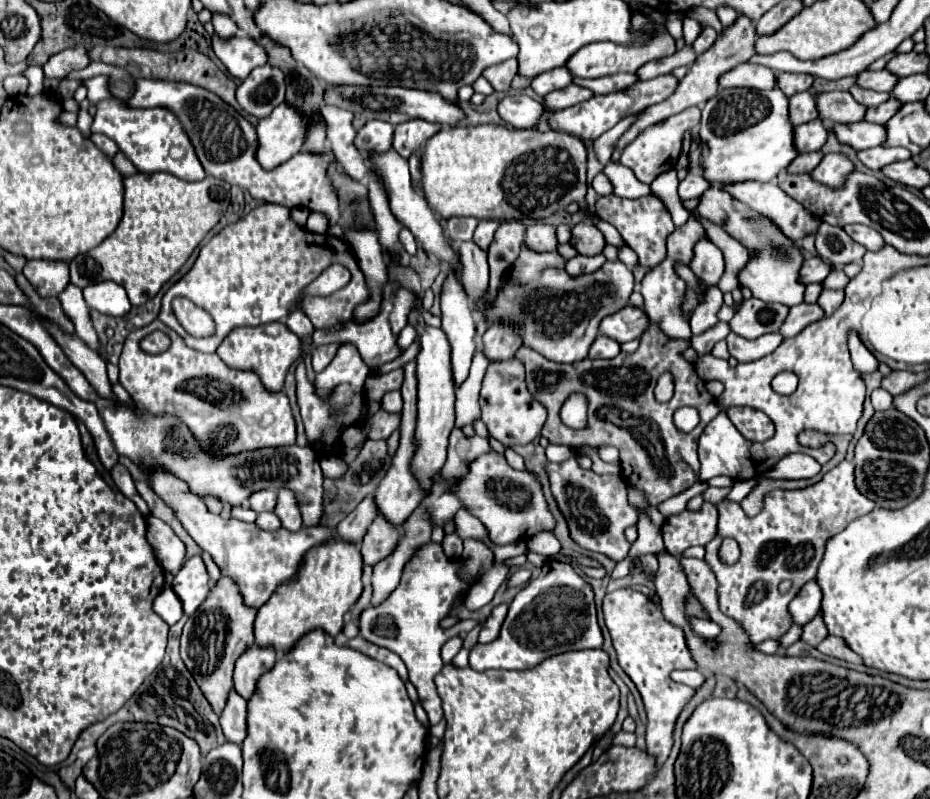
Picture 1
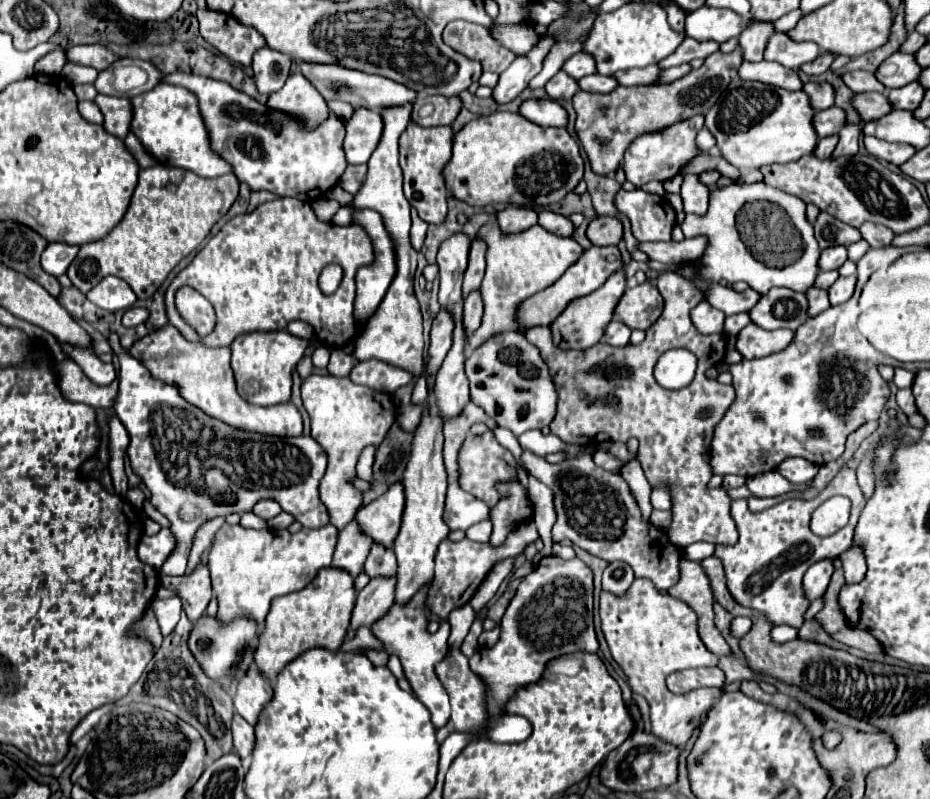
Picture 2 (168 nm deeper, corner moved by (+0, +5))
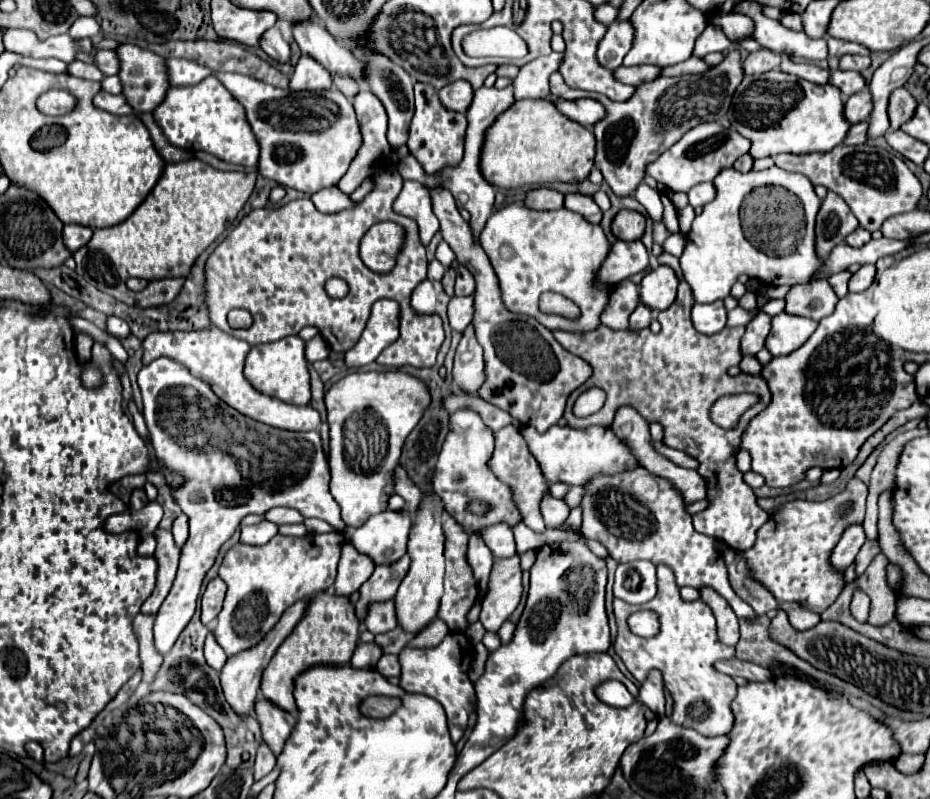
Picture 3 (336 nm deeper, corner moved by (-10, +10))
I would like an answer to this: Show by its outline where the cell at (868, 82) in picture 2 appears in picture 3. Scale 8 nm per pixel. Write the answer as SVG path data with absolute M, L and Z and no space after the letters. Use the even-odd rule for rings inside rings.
M846 55L846 57L840 57L840 69L842 71L866 71L870 67L870 57L860 57L860 55Z

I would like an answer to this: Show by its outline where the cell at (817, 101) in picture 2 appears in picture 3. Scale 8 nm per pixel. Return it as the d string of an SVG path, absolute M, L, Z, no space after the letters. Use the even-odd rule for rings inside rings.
M840 69L832 71L828 83L834 85L834 87L838 87L844 97L850 97L850 95L854 95L854 93L858 93L858 91L864 89L862 75L854 73L854 71L840 71Z

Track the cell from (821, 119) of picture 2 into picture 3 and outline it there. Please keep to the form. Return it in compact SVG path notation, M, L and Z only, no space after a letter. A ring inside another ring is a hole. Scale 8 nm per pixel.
M862 89L860 93L854 93L850 99L844 103L844 115L848 123L860 123L866 121L866 115L870 115L872 109L872 97L868 89Z

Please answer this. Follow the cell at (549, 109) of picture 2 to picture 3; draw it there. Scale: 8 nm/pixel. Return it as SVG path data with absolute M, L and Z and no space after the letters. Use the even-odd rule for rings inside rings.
M576 99L576 101L556 101L556 109L570 117L572 121L592 127L596 121L604 117L604 107L594 99Z

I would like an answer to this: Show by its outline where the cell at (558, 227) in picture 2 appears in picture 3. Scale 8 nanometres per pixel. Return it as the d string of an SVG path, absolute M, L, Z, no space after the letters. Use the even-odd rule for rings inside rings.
M568 193L566 199L564 199L564 207L568 211L582 215L590 223L600 223L600 219L602 219L602 211L592 201L592 197L586 197L586 195L580 195L580 193Z

